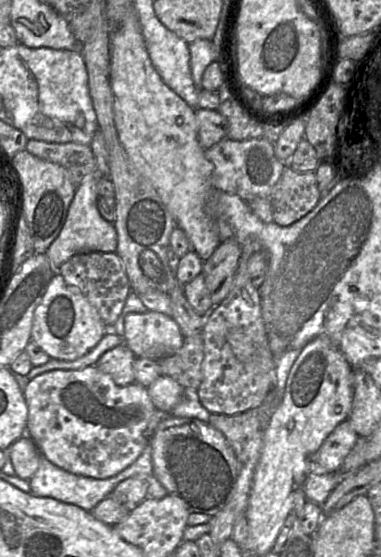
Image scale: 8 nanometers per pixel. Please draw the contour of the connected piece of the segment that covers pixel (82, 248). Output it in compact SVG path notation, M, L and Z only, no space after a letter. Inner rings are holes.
M95 171L88 175L76 188L65 223L59 235L45 253L54 270L58 271L63 263L77 254L116 252L118 237L114 224L106 221L97 208L96 187L100 176L106 175L100 175L98 171Z

